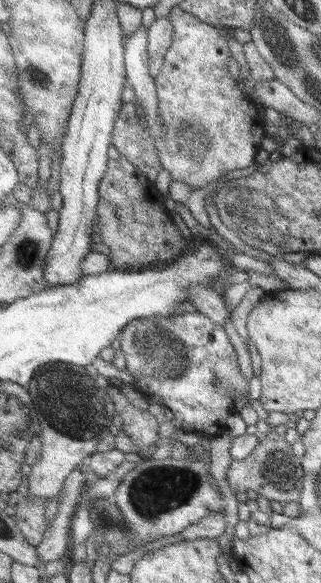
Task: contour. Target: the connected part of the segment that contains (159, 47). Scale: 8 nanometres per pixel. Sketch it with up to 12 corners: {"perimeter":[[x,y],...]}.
{"perimeter":[[168,18],[147,28],[148,68],[158,76],[174,30]]}

